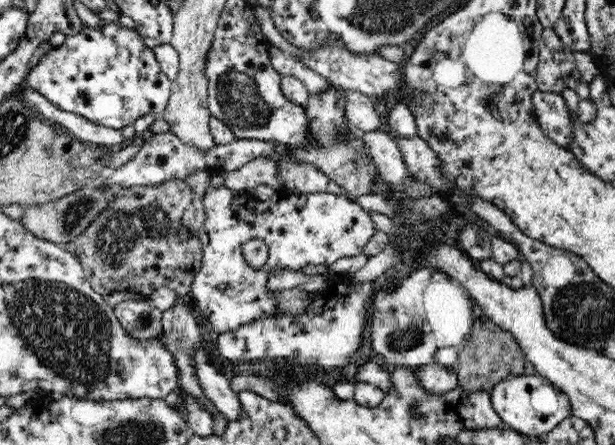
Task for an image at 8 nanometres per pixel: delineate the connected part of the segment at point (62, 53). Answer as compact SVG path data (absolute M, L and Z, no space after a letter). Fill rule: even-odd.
M114 21L98 27L87 25L80 33L66 36L61 46L52 47L36 67L30 69L26 84L28 89L39 91L60 109L77 113L96 125L118 130L133 125L143 115L160 117L172 89L172 81L162 72L155 53L144 43L140 34Z

